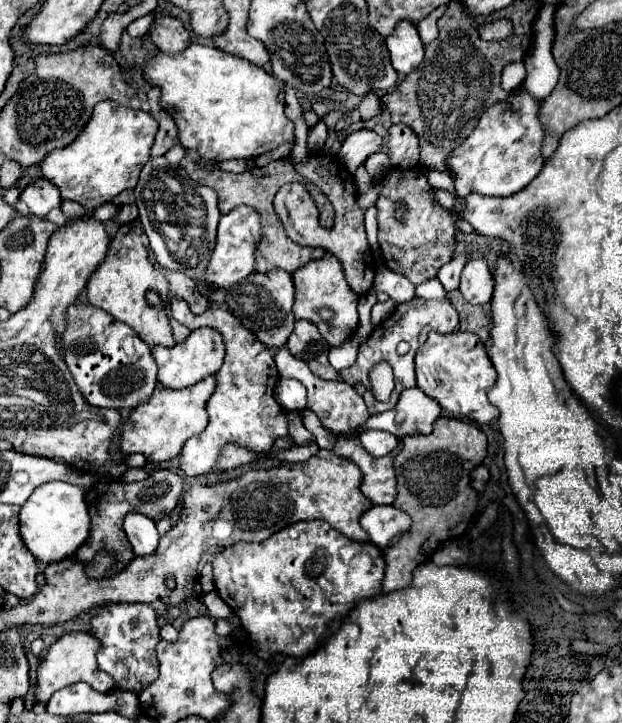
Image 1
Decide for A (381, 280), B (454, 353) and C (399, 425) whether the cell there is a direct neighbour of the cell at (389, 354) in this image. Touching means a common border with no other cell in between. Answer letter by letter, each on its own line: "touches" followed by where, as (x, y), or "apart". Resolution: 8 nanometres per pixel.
A: touches (406, 301)
B: touches (420, 345)
C: touches (396, 403)

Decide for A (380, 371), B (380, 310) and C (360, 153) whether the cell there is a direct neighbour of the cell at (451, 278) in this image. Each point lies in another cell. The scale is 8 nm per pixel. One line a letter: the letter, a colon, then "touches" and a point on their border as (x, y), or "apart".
A: apart
B: apart
C: apart

